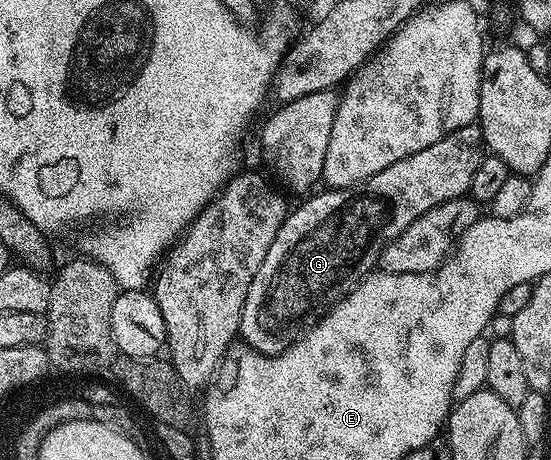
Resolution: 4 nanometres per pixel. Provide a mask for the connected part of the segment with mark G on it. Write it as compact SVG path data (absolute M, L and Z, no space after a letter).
M480 125L464 126L435 140L435 144L431 144L431 148L423 148L423 152L415 152L403 160L395 160L391 168L383 168L383 172L363 180L358 186L348 186L342 190L325 188L322 189L322 194L310 193L302 206L297 206L294 210L292 207L286 213L275 240L271 240L271 248L267 248L267 256L263 256L263 264L259 264L255 280L251 280L251 288L247 288L247 300L243 304L239 331L244 345L250 350L258 350L260 354L284 352L287 345L285 337L288 336L289 329L300 318L312 319L326 313L329 307L350 294L368 274L374 273L385 245L393 242L395 236L399 236L399 232L407 228L407 224L419 220L423 212L447 200L466 197L471 176L475 176L475 168L479 168L481 159L486 154L487 147Z

